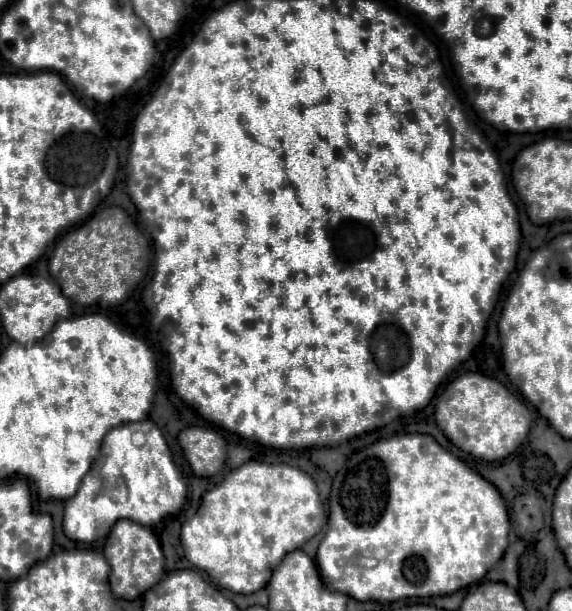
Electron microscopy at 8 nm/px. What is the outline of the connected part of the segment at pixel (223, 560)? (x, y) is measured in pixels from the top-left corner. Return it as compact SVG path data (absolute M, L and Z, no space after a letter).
M249 460L203 494L199 510L181 528L181 546L187 560L205 570L215 584L251 594L261 590L283 556L311 540L325 520L319 490L307 472Z

